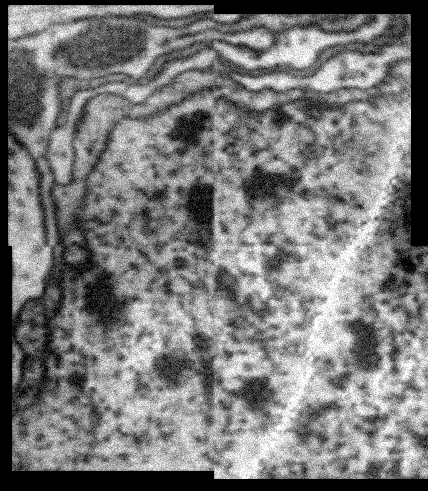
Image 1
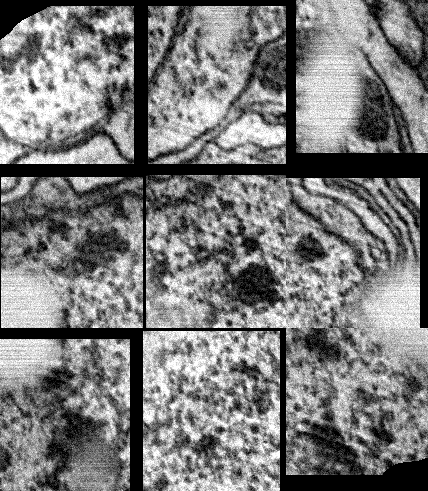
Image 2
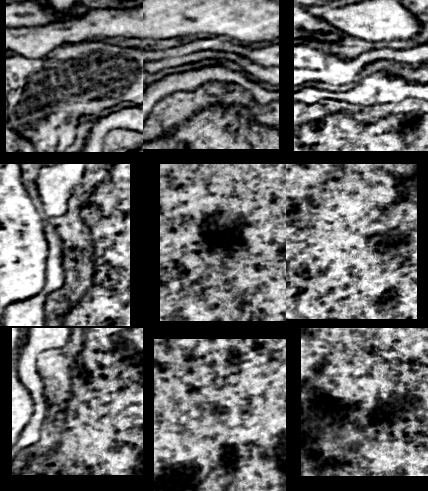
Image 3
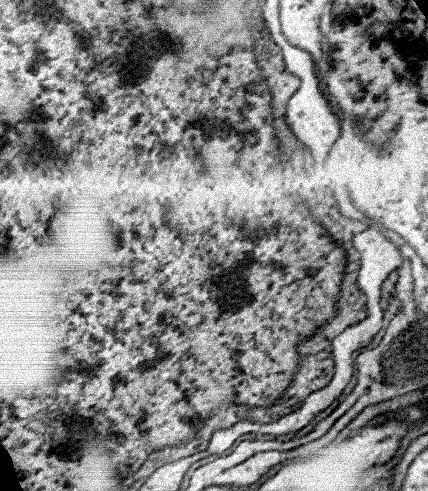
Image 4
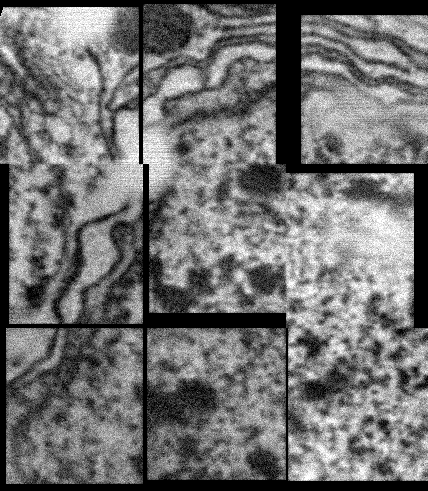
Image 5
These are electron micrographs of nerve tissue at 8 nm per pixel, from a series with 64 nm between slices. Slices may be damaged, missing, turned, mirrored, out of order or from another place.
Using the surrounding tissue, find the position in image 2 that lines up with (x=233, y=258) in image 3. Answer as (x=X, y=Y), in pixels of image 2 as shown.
(x=234, y=305)

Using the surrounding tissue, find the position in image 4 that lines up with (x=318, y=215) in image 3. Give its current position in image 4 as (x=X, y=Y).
(x=137, y=361)

